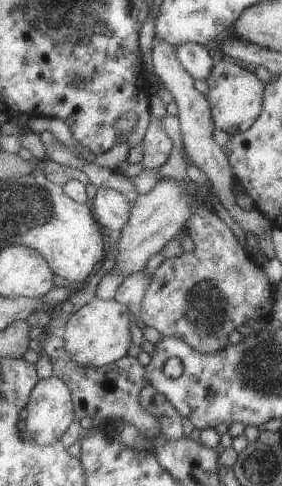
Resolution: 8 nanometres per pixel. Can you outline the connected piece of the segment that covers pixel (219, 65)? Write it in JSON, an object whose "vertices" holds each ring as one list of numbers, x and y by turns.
{"vertices":[[220,58,216,59,206,82,210,87,206,96,210,101,216,129,223,130,230,136,247,131,262,112,264,83,251,71]]}

